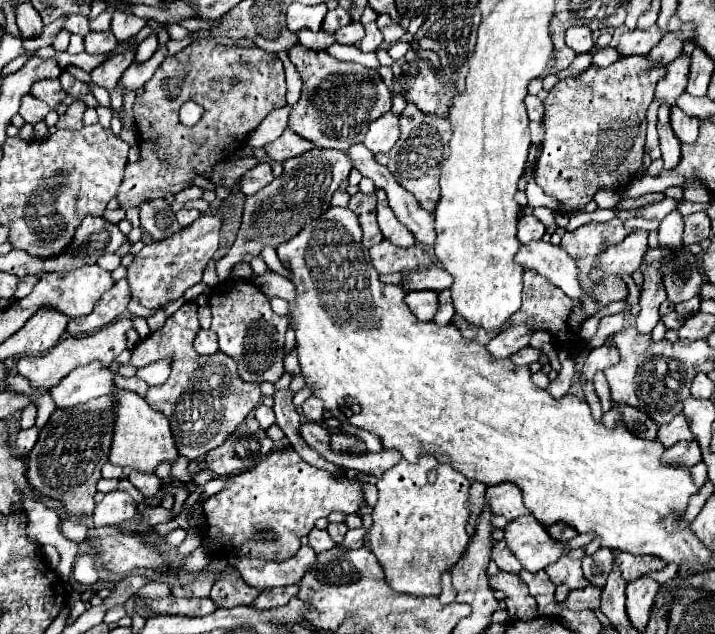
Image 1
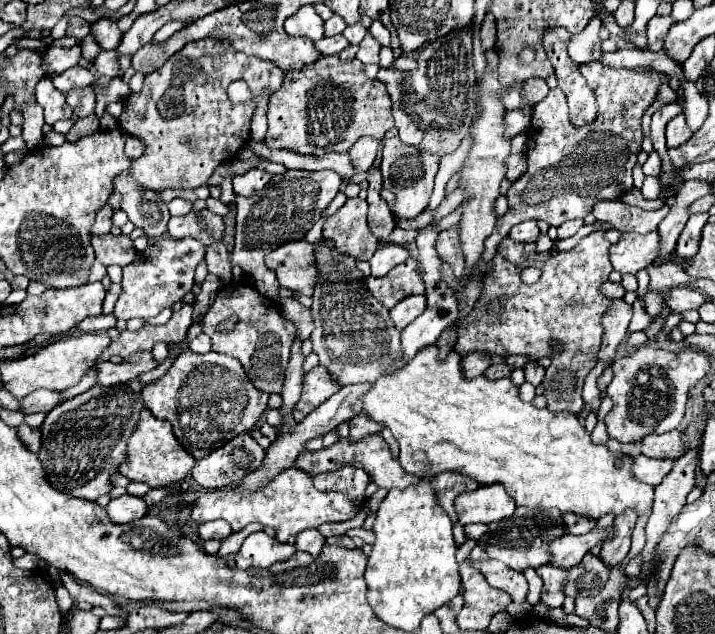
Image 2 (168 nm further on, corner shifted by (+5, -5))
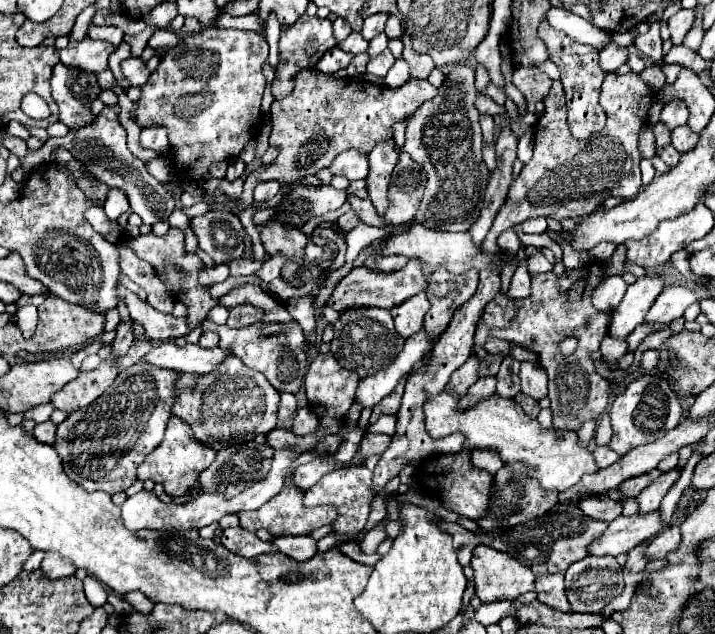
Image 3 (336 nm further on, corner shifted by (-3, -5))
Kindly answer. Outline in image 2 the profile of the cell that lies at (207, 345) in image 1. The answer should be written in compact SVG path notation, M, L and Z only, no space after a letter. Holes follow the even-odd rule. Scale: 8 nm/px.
M198 334L196 338L190 340L190 350L192 350L192 352L198 352L198 354L210 352L210 350L212 350L212 348L210 348L210 338L208 338L206 334Z

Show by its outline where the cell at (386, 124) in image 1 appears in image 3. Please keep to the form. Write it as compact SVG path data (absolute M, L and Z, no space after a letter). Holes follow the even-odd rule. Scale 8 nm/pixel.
M346 150L338 154L330 166L332 174L342 174L348 180L358 180L368 176L368 154L360 154L358 150Z

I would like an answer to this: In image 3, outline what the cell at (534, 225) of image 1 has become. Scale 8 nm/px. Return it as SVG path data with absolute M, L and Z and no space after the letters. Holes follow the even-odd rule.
M530 218L526 222L522 222L522 232L524 234L540 234L548 230L548 222L546 218Z

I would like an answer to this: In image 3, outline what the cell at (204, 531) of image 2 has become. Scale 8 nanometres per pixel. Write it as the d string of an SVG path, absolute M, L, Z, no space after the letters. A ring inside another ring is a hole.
M234 526L234 528L226 528L220 536L222 544L234 552L234 554L244 554L248 558L252 556L258 556L258 554L272 554L272 552L278 552L276 546L272 546L272 542L262 542L256 534L240 528L240 526Z

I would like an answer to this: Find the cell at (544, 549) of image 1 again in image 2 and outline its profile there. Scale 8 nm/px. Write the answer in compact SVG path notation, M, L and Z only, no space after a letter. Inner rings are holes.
M594 528L592 532L584 534L584 536L572 536L566 534L562 538L556 538L554 542L550 542L550 550L552 550L552 564L560 566L560 568L572 568L578 566L582 562L582 558L596 546L596 544L604 544L608 540L614 538L614 528Z

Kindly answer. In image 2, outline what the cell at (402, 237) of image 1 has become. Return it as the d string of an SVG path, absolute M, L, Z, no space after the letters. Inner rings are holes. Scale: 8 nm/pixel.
M370 168L368 174L368 226L372 234L380 240L388 238L388 234L394 230L394 216L390 212L390 206L380 196L382 192L382 174L380 168Z

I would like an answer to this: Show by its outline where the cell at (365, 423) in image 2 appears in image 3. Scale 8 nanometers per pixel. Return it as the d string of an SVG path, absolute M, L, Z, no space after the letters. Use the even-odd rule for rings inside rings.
M402 380L400 386L398 386L392 394L388 394L388 398L384 398L384 402L380 402L380 406L374 406L372 416L370 416L370 424L376 424L378 416L382 416L382 414L390 414L390 416L394 416L394 414L398 412L398 408L400 408L400 400L402 400L402 392L404 392L404 384L406 384L406 380Z

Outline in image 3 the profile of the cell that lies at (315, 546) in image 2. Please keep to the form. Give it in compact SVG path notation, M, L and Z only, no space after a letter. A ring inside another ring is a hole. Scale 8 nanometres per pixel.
M280 536L280 538L274 538L272 542L282 554L298 562L304 562L318 552L316 540L312 536Z

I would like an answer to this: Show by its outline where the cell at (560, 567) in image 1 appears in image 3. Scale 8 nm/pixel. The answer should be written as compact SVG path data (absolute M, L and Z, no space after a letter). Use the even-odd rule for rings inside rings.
M564 572L556 574L540 574L536 576L536 590L538 590L538 600L548 604L550 608L568 612L568 598L564 594Z

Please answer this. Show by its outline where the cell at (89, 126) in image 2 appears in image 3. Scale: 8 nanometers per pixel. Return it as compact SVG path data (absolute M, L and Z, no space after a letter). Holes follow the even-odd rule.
M106 106L92 124L72 130L62 138L62 146L72 152L74 158L78 158L100 182L104 182L108 188L120 188L124 190L130 208L134 214L142 218L144 224L152 226L160 220L168 220L174 210L174 198L172 194L156 180L152 178L144 162L138 160L128 148L126 148L126 130L118 122L118 106Z

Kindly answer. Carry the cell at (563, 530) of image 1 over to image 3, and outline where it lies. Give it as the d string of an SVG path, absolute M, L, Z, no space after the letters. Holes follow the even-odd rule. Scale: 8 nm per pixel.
M590 496L590 498L584 498L578 508L588 514L592 520L598 520L598 522L612 522L620 512L622 512L622 504L620 502L614 502L606 496Z

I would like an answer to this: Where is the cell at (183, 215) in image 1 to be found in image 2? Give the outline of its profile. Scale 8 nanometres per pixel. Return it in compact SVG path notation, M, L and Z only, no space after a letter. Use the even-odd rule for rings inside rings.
M208 208L202 212L190 212L180 218L170 218L168 234L172 238L196 238L206 248L210 244L224 240L224 220L222 216L212 214Z

